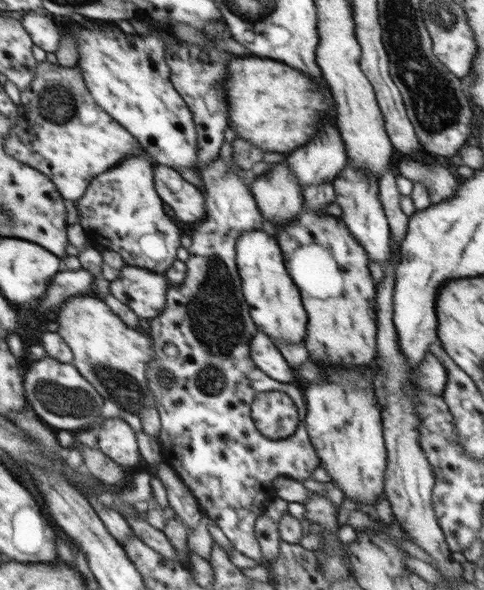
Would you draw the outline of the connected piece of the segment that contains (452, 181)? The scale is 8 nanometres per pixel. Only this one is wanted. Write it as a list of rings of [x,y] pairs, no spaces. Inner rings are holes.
[[[403,156],[399,165],[399,173],[407,180],[422,183],[428,191],[433,204],[456,196],[459,177],[453,171],[441,165],[425,165],[413,160],[409,156]]]

